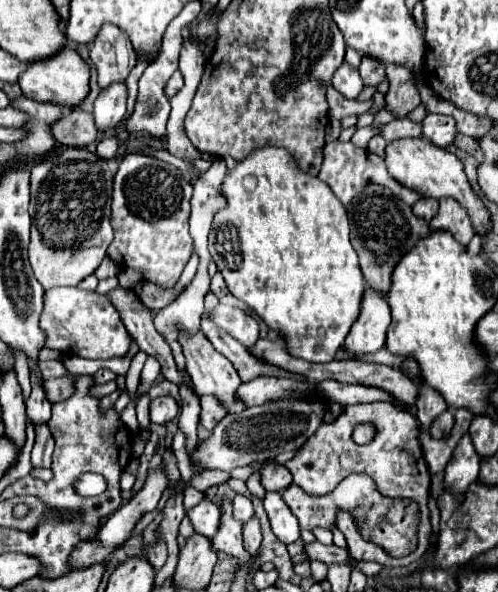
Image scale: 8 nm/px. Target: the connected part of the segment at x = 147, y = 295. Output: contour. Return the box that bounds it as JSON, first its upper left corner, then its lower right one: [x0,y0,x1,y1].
[138,252,199,312]

